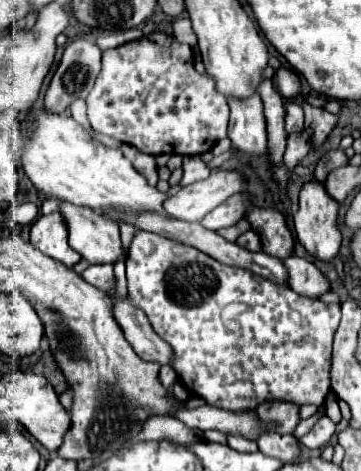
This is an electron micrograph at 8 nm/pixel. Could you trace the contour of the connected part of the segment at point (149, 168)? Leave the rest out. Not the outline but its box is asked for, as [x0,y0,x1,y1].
[120,144,158,184]

